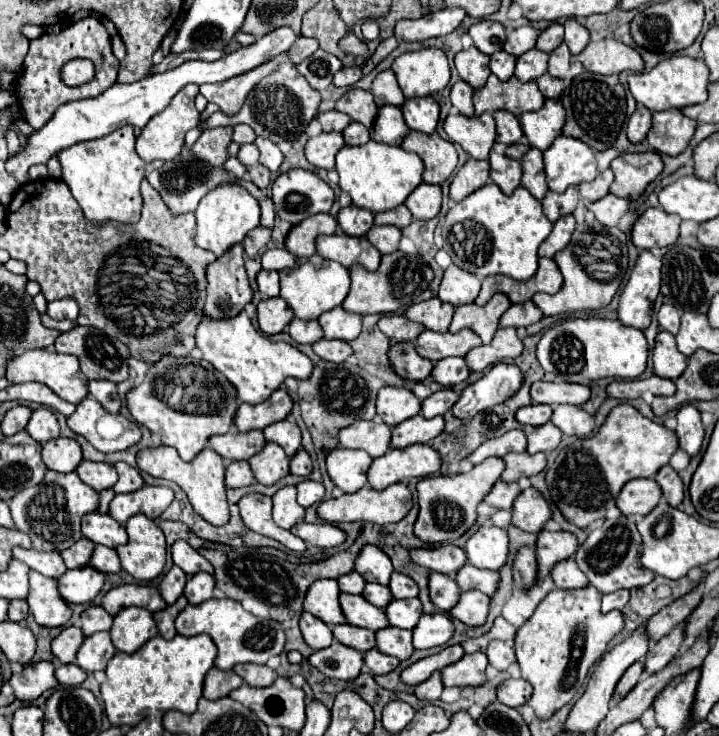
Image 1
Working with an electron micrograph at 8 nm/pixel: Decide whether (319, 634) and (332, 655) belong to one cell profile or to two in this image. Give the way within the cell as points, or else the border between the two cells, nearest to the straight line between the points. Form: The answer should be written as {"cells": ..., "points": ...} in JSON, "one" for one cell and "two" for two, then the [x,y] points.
{"cells":"two","points":[[312,651],[325,649],[327,648],[327,646],[330,646],[334,642],[334,640]]}

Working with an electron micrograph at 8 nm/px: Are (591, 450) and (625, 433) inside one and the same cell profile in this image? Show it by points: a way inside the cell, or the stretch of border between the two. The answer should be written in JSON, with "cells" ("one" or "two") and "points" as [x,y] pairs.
{"cells":"one","points":[[607,442]]}

